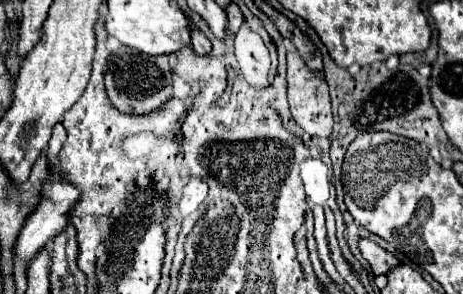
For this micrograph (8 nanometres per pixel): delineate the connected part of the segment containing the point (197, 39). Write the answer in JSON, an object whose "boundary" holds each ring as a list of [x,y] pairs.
{"boundary":[[[190,25],[190,31],[192,31],[192,49],[196,51],[196,55],[206,57],[210,53],[210,49],[212,49],[208,37],[204,33],[200,33],[194,25]]]}

